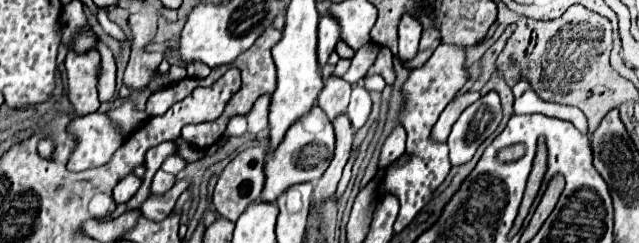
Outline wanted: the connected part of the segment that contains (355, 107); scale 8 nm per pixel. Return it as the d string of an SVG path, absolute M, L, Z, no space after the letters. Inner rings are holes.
M356 86L352 90L352 98L350 98L350 106L348 106L348 118L352 118L352 128L358 130L364 126L364 122L368 120L372 102L370 102L370 94L366 88Z

